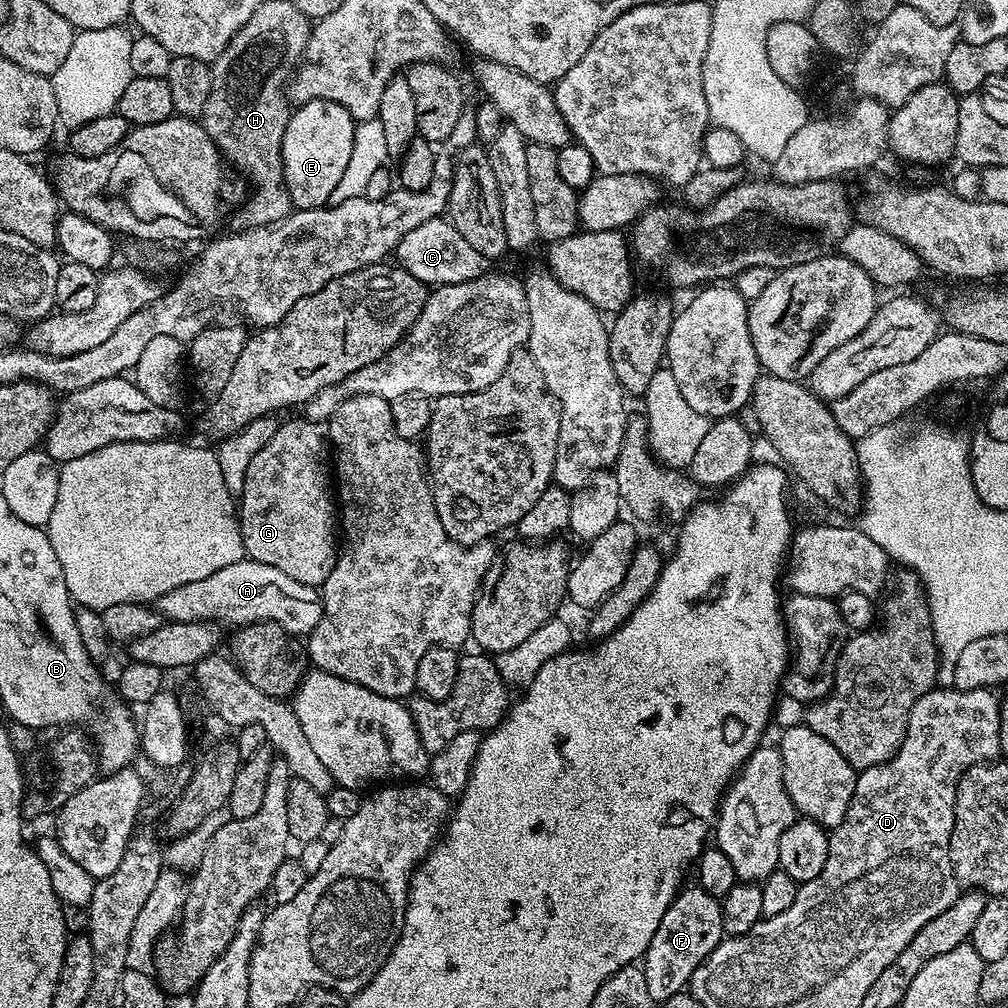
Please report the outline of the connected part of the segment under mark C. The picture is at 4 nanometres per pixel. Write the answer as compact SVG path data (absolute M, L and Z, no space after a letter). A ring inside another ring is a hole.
M438 217L424 222L419 228L411 230L400 241L394 251L401 268L407 275L428 288L458 285L475 281L482 272L477 265L479 257L473 250L457 240L450 220Z

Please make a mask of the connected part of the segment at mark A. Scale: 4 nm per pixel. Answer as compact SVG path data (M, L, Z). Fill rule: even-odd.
M245 558L234 562L234 566L222 566L222 570L214 570L210 578L200 578L198 582L188 582L186 586L178 586L162 594L154 602L154 608L165 621L177 624L182 622L219 622L221 625L236 624L235 626L277 624L289 636L304 638L310 631L310 624L304 621L303 614L296 612L291 616L288 612L276 612L276 600L281 600L284 604L297 604L298 607L304 608L306 615L315 617L318 612L317 605L315 608L313 600L307 596L310 596L309 589L303 586L294 590L290 574L282 574L282 570L274 570L272 566Z

